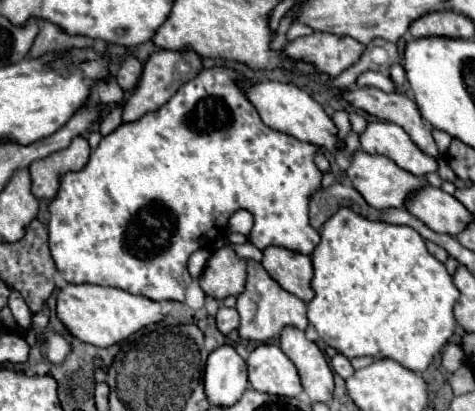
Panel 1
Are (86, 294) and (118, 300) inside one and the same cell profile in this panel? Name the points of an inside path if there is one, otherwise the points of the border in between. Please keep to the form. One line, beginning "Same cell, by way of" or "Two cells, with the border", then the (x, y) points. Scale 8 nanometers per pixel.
Same cell, by way of (102, 301)

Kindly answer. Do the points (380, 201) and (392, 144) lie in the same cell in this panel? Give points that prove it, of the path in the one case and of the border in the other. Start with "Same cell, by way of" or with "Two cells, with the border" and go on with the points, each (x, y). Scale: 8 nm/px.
Two cells, with the border (360, 149), (370, 155), (388, 157), (388, 159), (394, 161), (404, 171), (424, 179)

